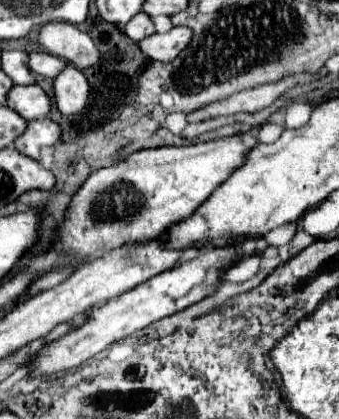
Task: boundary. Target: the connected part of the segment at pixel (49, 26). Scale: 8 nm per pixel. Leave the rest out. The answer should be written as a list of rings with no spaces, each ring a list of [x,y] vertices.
[[[46,23],[38,35],[38,43],[52,55],[86,69],[102,59],[102,53],[86,35],[72,23]]]

